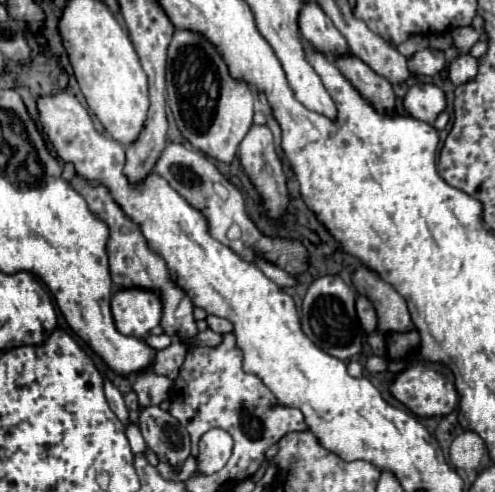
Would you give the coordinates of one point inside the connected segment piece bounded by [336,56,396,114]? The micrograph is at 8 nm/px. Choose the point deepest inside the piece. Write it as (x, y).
(374, 88)

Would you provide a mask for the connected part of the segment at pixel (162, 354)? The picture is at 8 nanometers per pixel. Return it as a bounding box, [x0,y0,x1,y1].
[152,340,186,380]

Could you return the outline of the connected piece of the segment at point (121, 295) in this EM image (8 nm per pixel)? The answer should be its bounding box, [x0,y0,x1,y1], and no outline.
[112,290,162,338]

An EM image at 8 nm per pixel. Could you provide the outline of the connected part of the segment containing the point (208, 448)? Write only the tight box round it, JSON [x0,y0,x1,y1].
[198,428,232,474]

